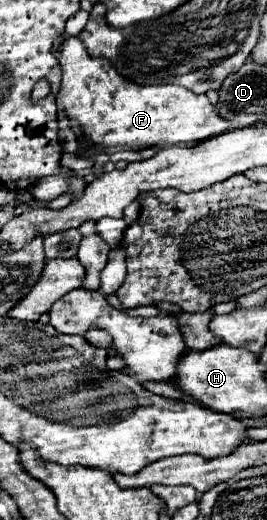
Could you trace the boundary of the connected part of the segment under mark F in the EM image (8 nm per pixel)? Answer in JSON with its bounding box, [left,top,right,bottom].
[55,35,231,149]

